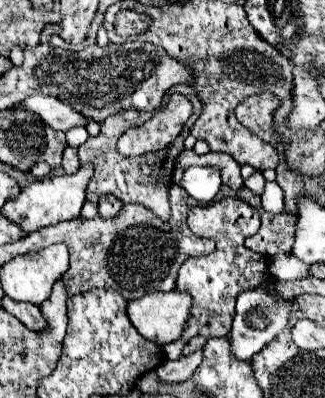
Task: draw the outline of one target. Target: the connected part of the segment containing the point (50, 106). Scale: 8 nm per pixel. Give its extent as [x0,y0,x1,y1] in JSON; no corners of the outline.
[17,94,87,132]

